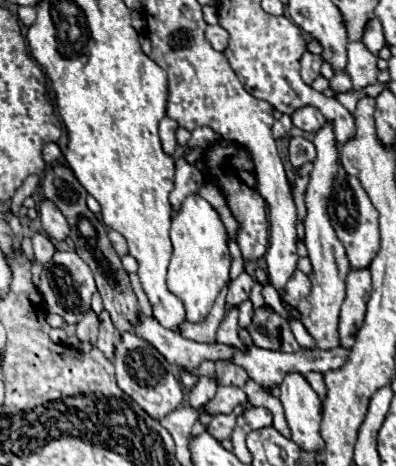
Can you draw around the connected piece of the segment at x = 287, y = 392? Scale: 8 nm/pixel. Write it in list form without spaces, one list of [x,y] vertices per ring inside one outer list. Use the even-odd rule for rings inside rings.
[[[288,372],[280,384],[280,390],[280,402],[292,430],[292,440],[304,450],[320,450],[324,446],[318,432],[322,400],[300,372]]]

